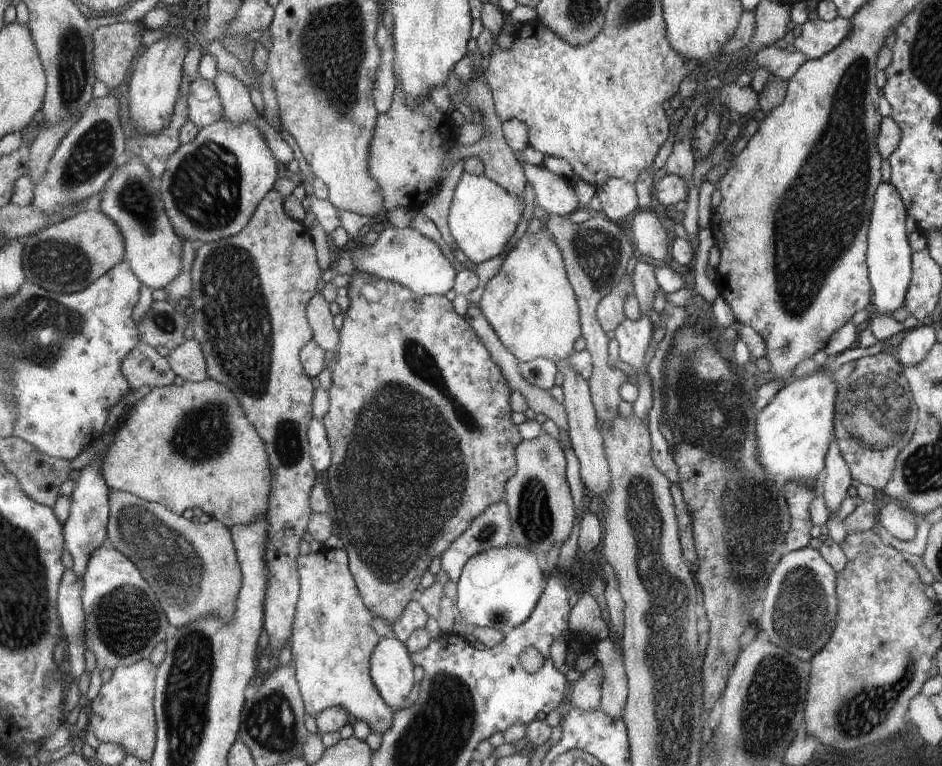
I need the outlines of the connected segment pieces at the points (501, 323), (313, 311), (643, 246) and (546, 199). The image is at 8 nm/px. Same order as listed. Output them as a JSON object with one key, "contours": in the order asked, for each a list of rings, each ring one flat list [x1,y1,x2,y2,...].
{"contours":[[[546,227,536,234,526,232,506,253,500,270,485,284,482,298,476,305,506,350,524,363,538,357,552,359,552,362,567,359,574,351,574,343,581,336,576,295,567,277,562,253]],[[316,293,307,304,305,315,313,332,313,339,322,348,329,362,333,362,336,356,335,350,340,344,340,335,332,322,334,316,330,312,329,302,324,299,322,293]],[[641,209,634,213,630,222,632,243,643,256,664,260,668,256,672,235,668,235,655,213]],[[542,165,522,166,527,182,534,188,539,214,568,217,580,208,576,191,569,180]]]}

